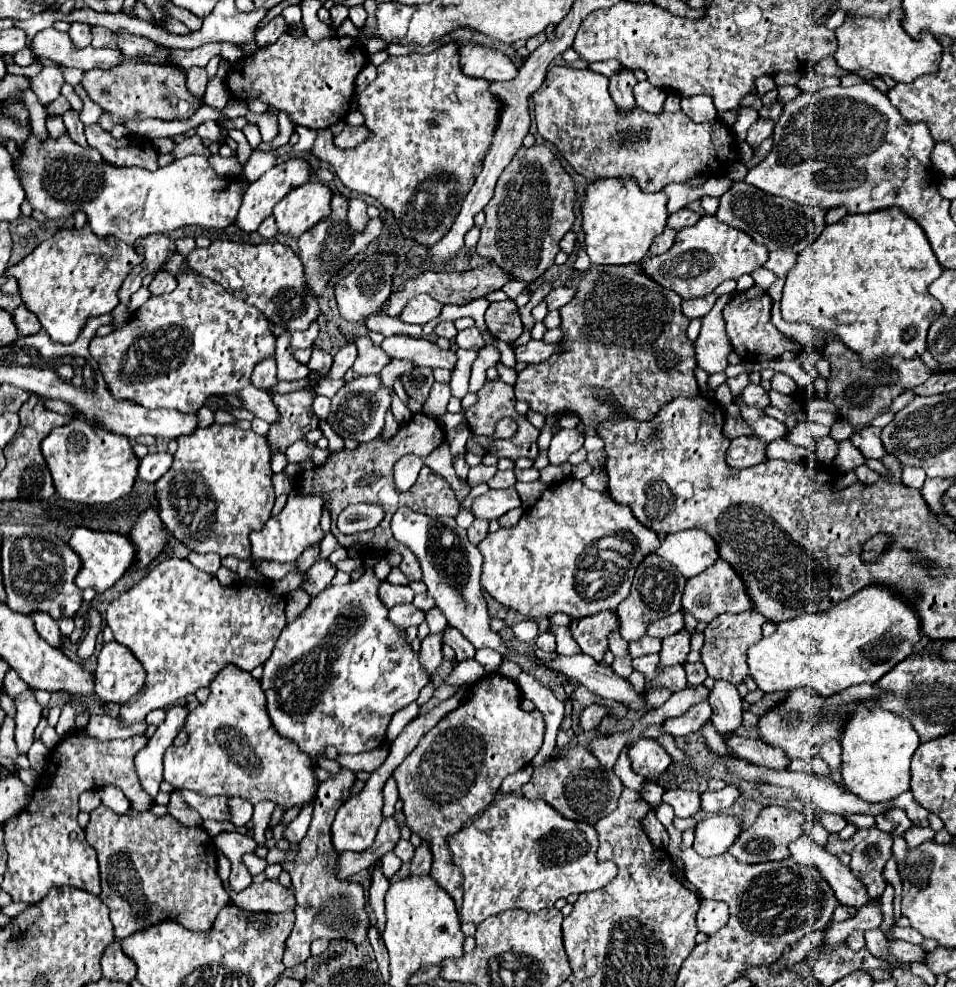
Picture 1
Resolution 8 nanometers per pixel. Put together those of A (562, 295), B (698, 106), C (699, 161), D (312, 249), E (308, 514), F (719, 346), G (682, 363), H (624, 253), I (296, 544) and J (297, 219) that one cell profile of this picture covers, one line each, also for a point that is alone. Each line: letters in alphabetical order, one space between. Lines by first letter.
A
B
C
D
E I
F
G
H
J

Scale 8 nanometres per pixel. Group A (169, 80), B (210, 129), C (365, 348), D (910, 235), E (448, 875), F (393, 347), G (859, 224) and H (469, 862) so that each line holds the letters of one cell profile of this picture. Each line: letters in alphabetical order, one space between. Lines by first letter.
A
B
C
D G
E
F
H

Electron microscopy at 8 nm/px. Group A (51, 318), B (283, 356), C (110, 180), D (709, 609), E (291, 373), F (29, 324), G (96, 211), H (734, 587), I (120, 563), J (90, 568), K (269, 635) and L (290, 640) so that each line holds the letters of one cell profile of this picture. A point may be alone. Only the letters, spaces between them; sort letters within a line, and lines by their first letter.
A
B E
C G
D H
F
I J
K
L

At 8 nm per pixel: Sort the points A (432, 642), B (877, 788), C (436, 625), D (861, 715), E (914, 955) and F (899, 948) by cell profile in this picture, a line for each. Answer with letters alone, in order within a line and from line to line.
A
B D
C
E F

